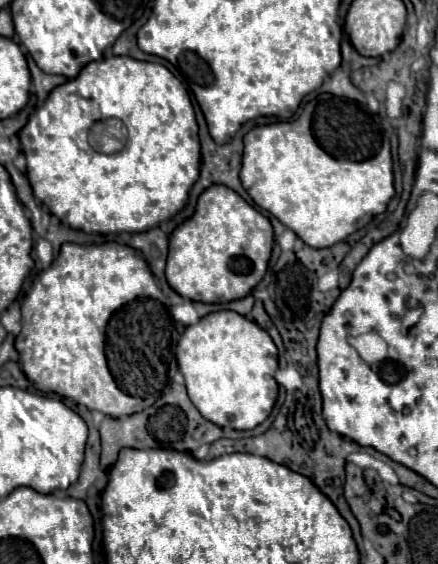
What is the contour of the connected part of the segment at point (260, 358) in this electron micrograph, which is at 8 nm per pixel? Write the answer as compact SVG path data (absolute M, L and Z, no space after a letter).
M219 310L189 326L177 344L177 362L181 374L185 376L191 402L213 424L221 428L251 430L271 414L277 398L277 382L273 380L273 372L277 370L277 348L271 336L245 316L233 310Z

